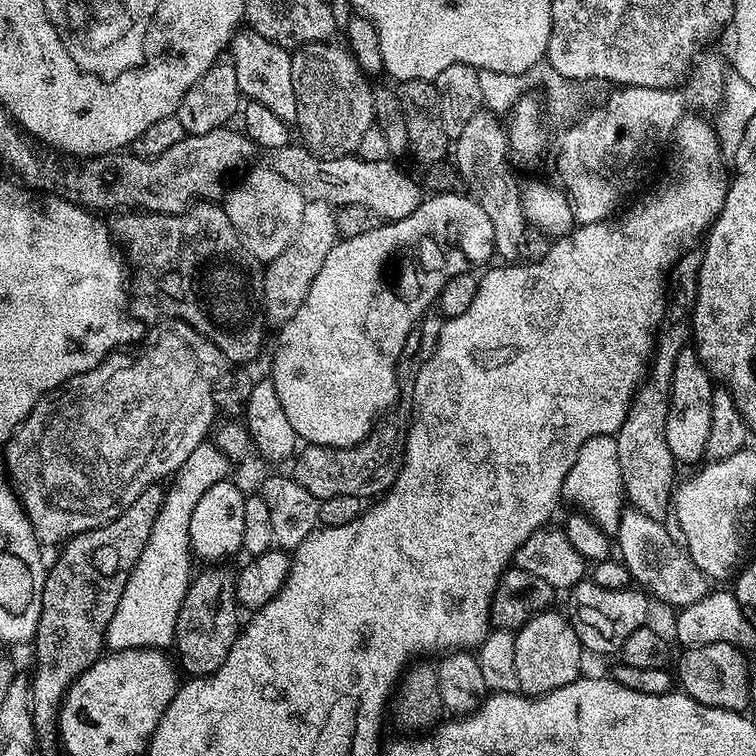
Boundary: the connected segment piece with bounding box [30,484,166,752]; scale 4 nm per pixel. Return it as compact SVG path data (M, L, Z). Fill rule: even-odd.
M152 484L146 490L142 490L142 494L138 494L138 498L134 503L127 505L119 514L113 517L108 523L100 525L97 528L79 532L78 535L73 536L59 549L60 557L56 561L51 561L50 567L47 569L44 577L44 585L42 586L42 598L40 606L40 617L36 626L36 635L34 637L34 645L36 644L36 673L30 679L30 707L32 710L32 730L34 733L35 743L40 744L40 748L44 752L52 752L58 748L58 725L60 722L60 704L64 700L64 694L68 691L69 685L72 684L76 677L82 675L83 672L89 668L96 660L100 659L102 655L102 645L106 640L106 633L108 630L108 623L110 618L114 618L114 610L118 610L118 602L122 598L122 590L128 581L128 575L132 569L136 567L138 558L142 554L142 550L148 544L150 538L150 530L154 526L154 522L160 513L160 507L164 505L165 489L160 484Z

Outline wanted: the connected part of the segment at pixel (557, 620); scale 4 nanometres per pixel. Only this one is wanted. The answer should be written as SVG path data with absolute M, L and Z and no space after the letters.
M543 610L529 615L516 632L514 642L514 663L518 670L520 692L531 698L543 696L567 684L577 683L581 679L580 652L582 645L578 634L572 629L571 619L567 615L559 616L553 610Z

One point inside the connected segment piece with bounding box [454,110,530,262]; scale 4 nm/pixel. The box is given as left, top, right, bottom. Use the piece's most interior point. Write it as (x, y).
(482, 150)

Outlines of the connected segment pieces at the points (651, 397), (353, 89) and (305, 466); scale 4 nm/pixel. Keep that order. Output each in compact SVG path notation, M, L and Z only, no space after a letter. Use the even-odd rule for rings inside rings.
M685 251L676 261L676 267L670 273L670 291L666 296L666 307L660 318L660 326L654 336L654 347L650 363L644 380L637 389L630 411L614 439L618 446L619 470L624 479L624 490L629 503L652 519L663 521L665 515L671 511L671 499L674 495L676 477L674 472L678 469L677 463L670 452L669 442L666 441L666 415L669 414L669 394L672 385L674 366L678 358L686 350L684 343L689 343L692 334L692 308L696 304L696 277L700 275L701 253Z
M319 40L304 44L292 52L290 78L294 78L294 94L298 98L295 123L300 124L303 143L317 156L351 156L362 142L362 134L374 127L374 88L361 72L352 53L343 43Z
M308 444L295 457L294 475L314 498L321 502L336 500L339 496L372 496L383 494L398 478L401 463L396 456L344 456L344 448Z

